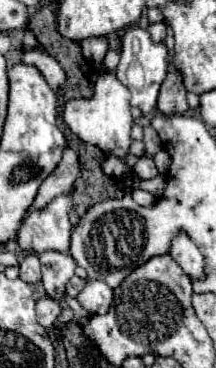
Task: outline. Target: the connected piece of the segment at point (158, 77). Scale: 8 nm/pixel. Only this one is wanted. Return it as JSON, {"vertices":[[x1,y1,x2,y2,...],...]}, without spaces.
{"vertices":[[130,28,122,38,122,52,120,52,122,58,120,58,120,64,116,68,116,76,132,92,130,104,138,106,144,116,156,108,158,90,160,90,160,84,168,72,166,54,168,54,166,44,154,44,150,40,150,34,142,28]]}

